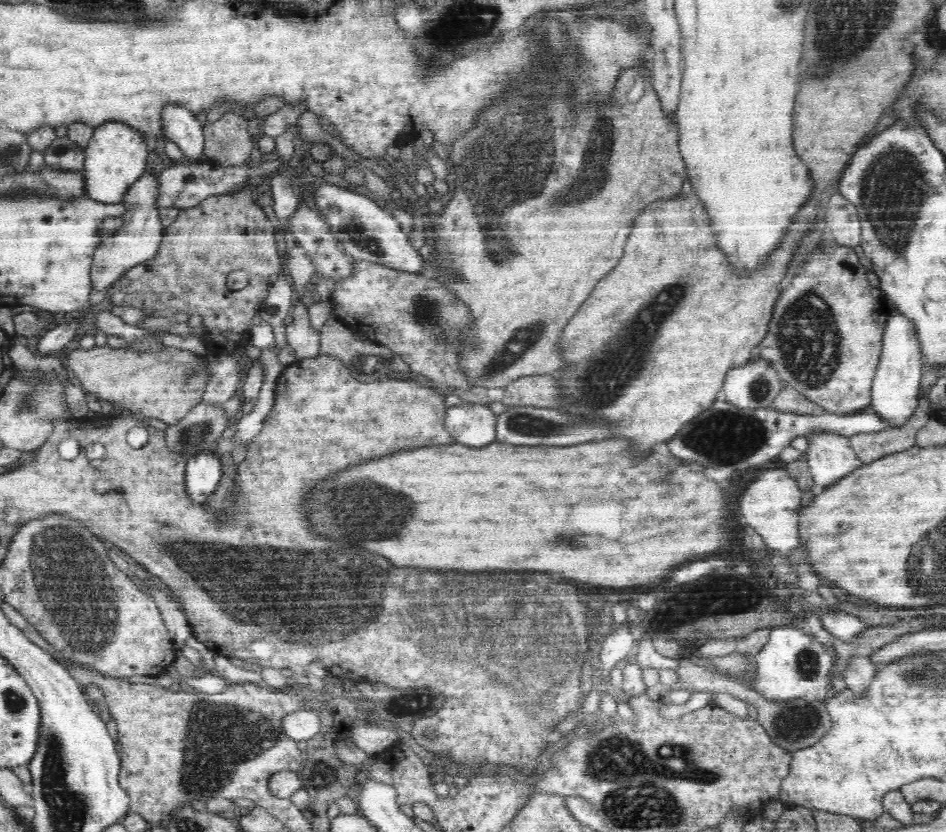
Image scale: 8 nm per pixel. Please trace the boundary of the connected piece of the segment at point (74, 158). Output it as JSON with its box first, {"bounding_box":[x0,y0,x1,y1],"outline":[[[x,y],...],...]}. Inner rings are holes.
{"bounding_box":[43,136,84,171],"outline":[[[62,136],[53,140],[48,150],[43,152],[45,164],[68,171],[83,170],[84,149],[72,142],[70,138]]]}

